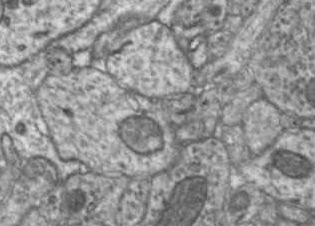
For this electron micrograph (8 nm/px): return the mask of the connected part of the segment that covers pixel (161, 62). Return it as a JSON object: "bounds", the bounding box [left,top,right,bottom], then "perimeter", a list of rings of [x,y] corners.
{"bounds":[104,20,195,100],"perimeter":[[[157,20],[130,30],[122,38],[119,50],[106,58],[104,69],[120,85],[151,100],[193,92],[195,69],[178,46],[171,28]]]}

